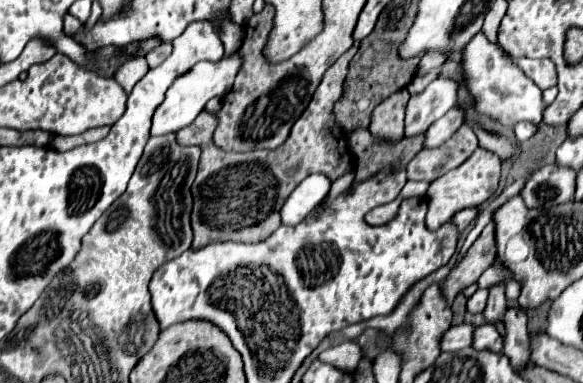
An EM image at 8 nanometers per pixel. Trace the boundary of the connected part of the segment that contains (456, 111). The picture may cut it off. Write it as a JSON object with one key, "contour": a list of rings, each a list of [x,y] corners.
{"contour":[[[451,108],[443,118],[439,118],[437,122],[433,122],[427,130],[427,140],[425,140],[425,148],[435,148],[437,144],[443,144],[443,140],[447,140],[453,132],[457,132],[457,128],[465,122],[465,112],[461,108]]]}

